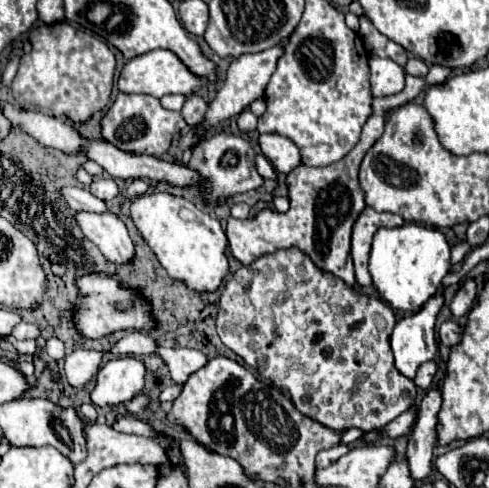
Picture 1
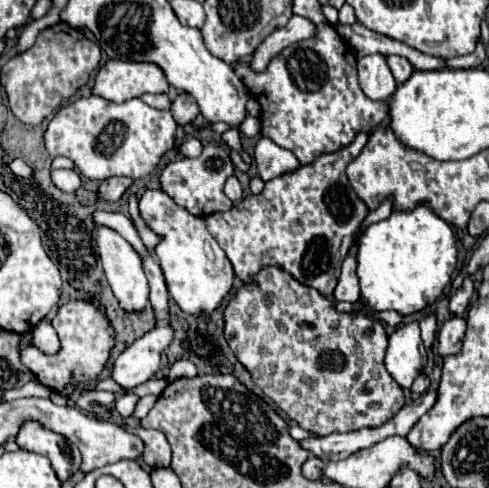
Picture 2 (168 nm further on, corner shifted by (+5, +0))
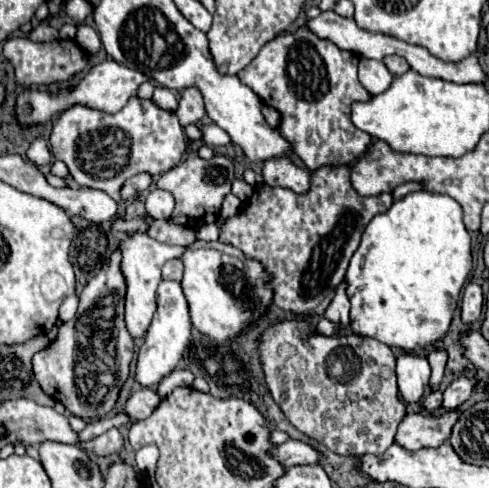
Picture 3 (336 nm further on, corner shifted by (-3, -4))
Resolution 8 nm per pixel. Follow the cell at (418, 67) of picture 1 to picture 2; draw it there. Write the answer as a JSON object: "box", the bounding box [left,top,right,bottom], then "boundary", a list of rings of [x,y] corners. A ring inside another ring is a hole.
{"box":[386,56,414,82],"boundary":[[[388,56],[386,62],[388,62],[388,68],[390,68],[390,72],[392,72],[396,82],[408,80],[408,76],[414,72],[412,64],[404,56]]]}

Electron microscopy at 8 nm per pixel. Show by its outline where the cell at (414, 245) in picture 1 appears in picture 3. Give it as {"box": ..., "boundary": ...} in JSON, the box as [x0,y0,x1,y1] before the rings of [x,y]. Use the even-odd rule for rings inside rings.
{"box":[346,190,472,352],"boundary":[[[418,190],[408,194],[390,206],[388,212],[376,216],[364,230],[362,242],[350,260],[346,282],[348,296],[352,300],[352,322],[354,334],[372,336],[388,346],[414,352],[416,348],[428,348],[438,342],[452,320],[458,304],[458,294],[472,270],[470,234],[462,224],[462,208],[446,194],[430,194]]]}

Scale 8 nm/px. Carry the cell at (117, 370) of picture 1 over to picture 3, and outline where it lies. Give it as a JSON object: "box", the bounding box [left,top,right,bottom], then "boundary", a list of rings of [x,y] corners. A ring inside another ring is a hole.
{"box":[134,280,192,388],"boundary":[[[170,280],[160,282],[156,292],[156,302],[158,302],[158,310],[144,336],[144,344],[140,346],[136,372],[134,372],[134,380],[144,388],[154,388],[166,374],[170,374],[178,366],[184,354],[184,348],[190,342],[190,328],[192,328],[188,304],[184,300],[180,282],[170,282]]]}

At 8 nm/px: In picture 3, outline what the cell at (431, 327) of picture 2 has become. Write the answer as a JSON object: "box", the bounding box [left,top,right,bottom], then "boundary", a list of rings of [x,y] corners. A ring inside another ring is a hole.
{"box":[428,348,448,390],"boundary":[[[432,348],[428,352],[428,362],[430,362],[430,368],[432,368],[432,376],[430,376],[432,390],[438,390],[440,382],[442,382],[444,368],[446,368],[446,360],[448,360],[448,354],[442,348]]]}

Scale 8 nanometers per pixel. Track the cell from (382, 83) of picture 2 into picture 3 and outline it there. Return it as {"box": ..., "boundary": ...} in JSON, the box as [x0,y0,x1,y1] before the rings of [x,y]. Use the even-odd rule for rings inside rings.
{"box":[358,60,394,96],"boundary":[[[360,60],[358,76],[360,76],[360,84],[372,96],[386,92],[394,80],[394,76],[388,72],[386,64],[380,60]]]}

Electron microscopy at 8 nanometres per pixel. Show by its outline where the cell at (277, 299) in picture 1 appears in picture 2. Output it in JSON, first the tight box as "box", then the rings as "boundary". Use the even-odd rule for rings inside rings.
{"box":[224,268,404,436],"boundary":[[[264,268],[256,274],[254,284],[242,286],[226,306],[224,320],[224,336],[236,358],[250,372],[254,384],[260,386],[292,422],[316,436],[378,428],[392,420],[404,406],[402,388],[384,368],[384,326],[368,314],[338,314],[334,302],[324,298],[318,290],[302,286],[282,268]]]}

